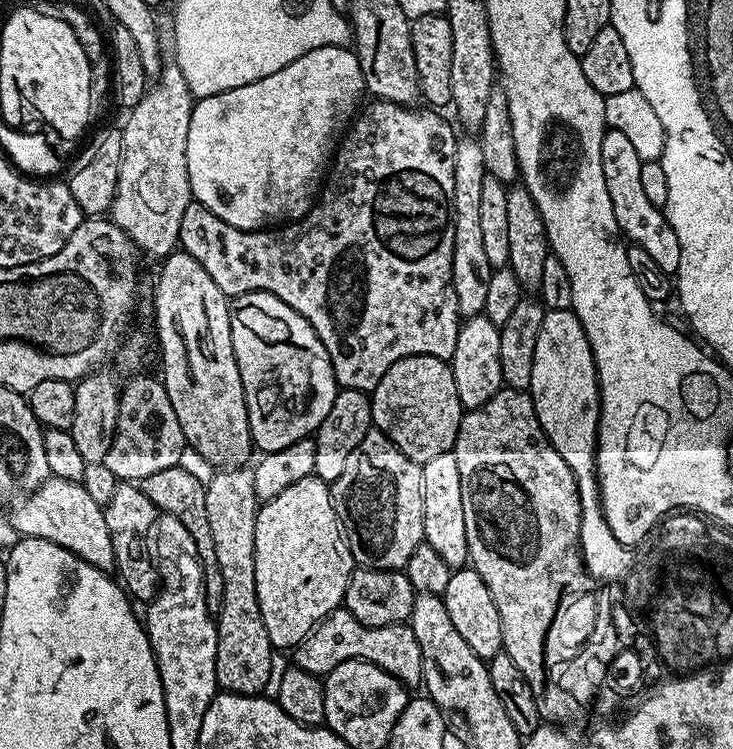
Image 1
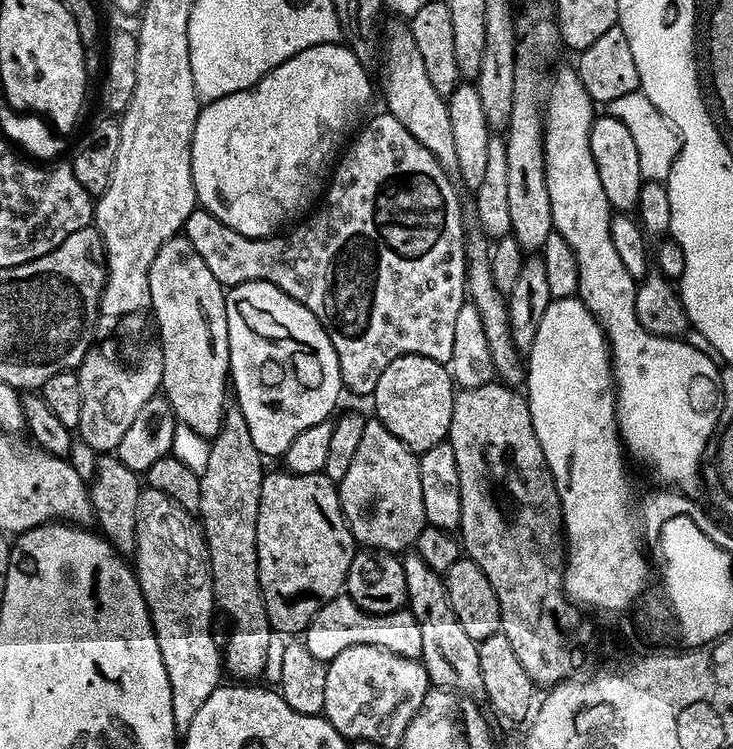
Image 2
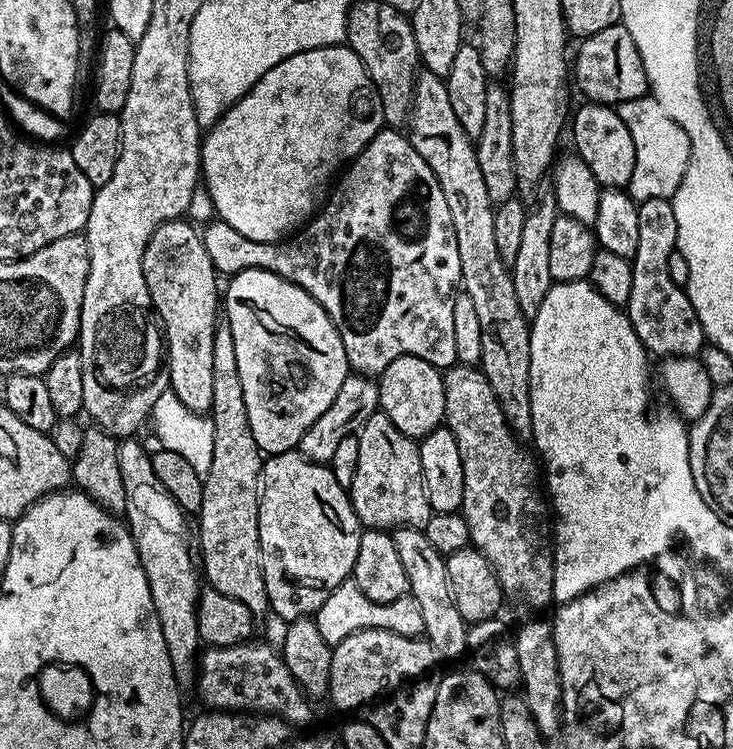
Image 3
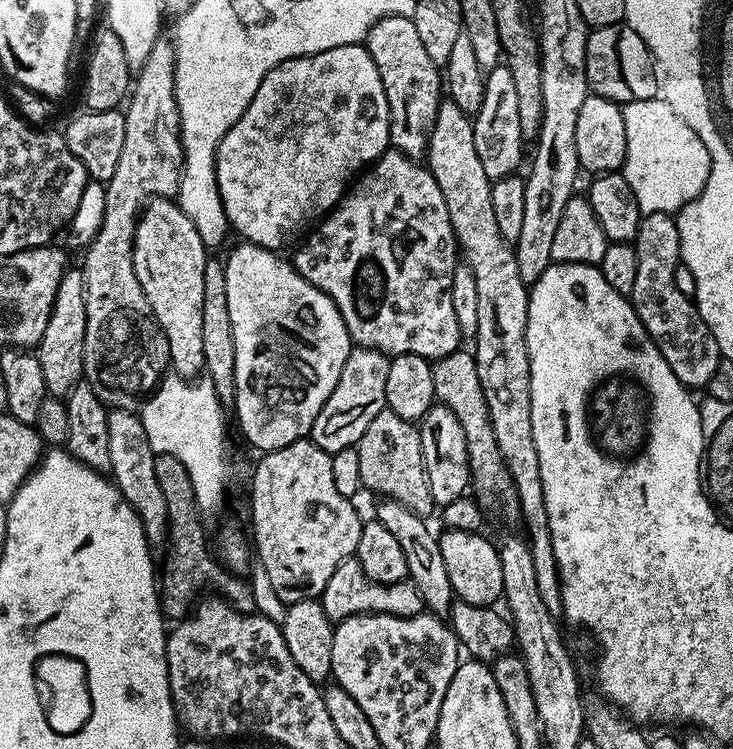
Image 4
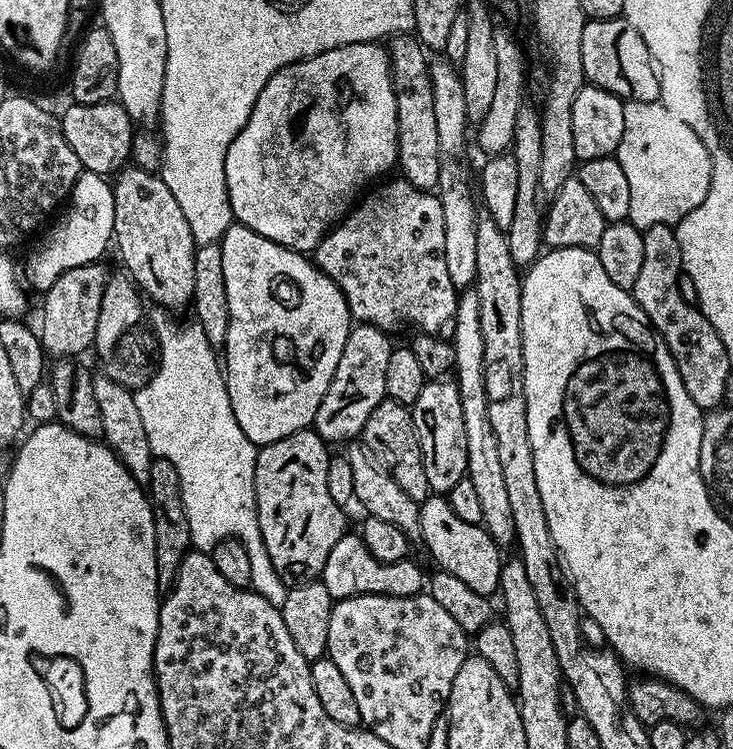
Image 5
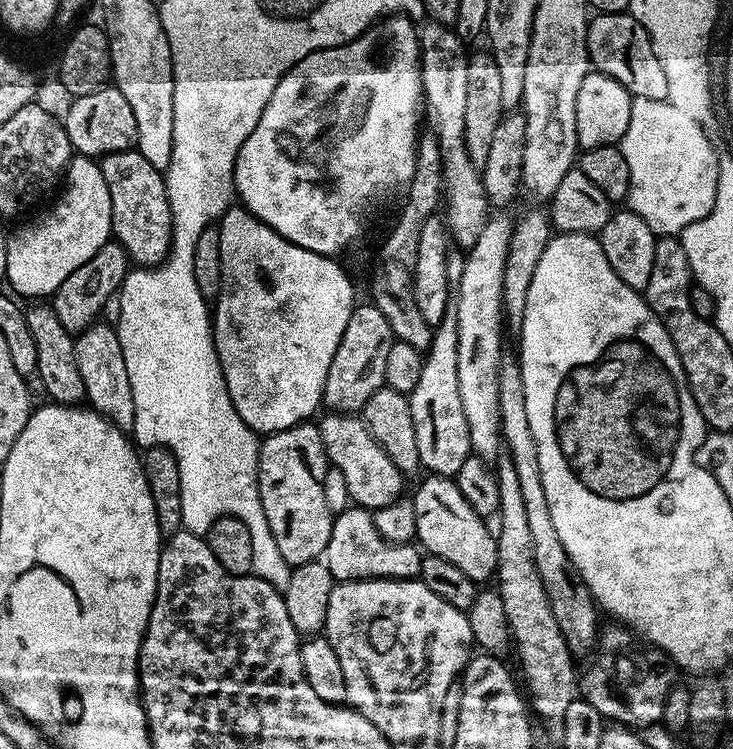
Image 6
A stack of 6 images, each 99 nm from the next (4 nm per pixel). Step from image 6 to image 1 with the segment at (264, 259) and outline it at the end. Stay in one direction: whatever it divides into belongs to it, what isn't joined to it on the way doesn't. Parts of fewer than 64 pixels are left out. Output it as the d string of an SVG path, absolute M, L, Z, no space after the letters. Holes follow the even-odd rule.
M247 292L235 297L230 304L230 330L234 342L234 358L242 374L242 390L246 394L248 425L252 443L261 453L282 450L294 442L311 437L319 428L322 418L330 414L330 406L338 391L336 375L328 357L326 346L318 334L282 298L269 292Z

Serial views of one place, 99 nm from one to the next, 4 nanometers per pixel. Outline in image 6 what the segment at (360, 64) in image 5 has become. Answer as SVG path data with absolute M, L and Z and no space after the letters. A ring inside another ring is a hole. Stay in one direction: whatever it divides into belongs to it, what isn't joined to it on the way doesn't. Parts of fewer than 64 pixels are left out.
M393 14L384 17L383 20L376 21L372 27L367 28L358 38L351 40L349 44L339 44L336 48L323 48L317 52L311 52L306 58L302 58L302 62L298 62L285 76L280 79L278 86L274 86L274 94L270 94L270 102L266 102L266 110L262 110L262 118L258 118L258 126L254 126L254 130L250 130L250 138L246 138L246 142L242 142L242 146L238 150L238 158L234 166L234 182L236 183L235 195L238 197L239 203L248 209L250 214L254 214L266 226L270 226L282 238L286 238L290 242L294 242L298 246L302 246L306 250L314 250L323 256L335 257L336 252L340 252L343 248L348 248L360 235L364 232L364 227L368 224L368 219L372 216L375 208L380 208L387 202L391 196L399 197L401 193L407 189L410 178L414 178L414 162L416 161L416 146L418 143L418 131L420 120L422 124L422 101L424 99L424 91L422 90L422 82L420 81L420 37L418 35L417 25L414 23L413 17L403 14Z

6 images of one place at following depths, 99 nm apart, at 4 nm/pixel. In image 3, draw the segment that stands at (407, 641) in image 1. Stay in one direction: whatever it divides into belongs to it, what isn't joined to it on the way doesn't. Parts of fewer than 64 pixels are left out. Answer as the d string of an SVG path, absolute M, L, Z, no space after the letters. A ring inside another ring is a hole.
M351 578L340 583L330 594L330 598L326 598L326 602L322 602L320 609L314 613L314 619L322 638L326 638L326 642L333 646L350 638L350 634L371 628L390 630L394 634L403 636L424 636L422 610L410 594L398 598L394 602L370 602L370 598L366 598L366 594L362 594L362 590L358 590L355 580Z

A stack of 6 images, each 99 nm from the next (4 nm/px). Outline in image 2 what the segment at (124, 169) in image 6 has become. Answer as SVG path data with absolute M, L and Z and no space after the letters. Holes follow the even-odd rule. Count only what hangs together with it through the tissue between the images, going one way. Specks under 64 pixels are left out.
M171 236L154 254L148 275L152 314L160 337L162 350L162 395L168 401L177 421L183 427L194 430L194 434L205 438L217 436L224 424L224 409L230 400L230 350L228 349L228 323L226 322L225 285L210 274L206 262L187 236Z

